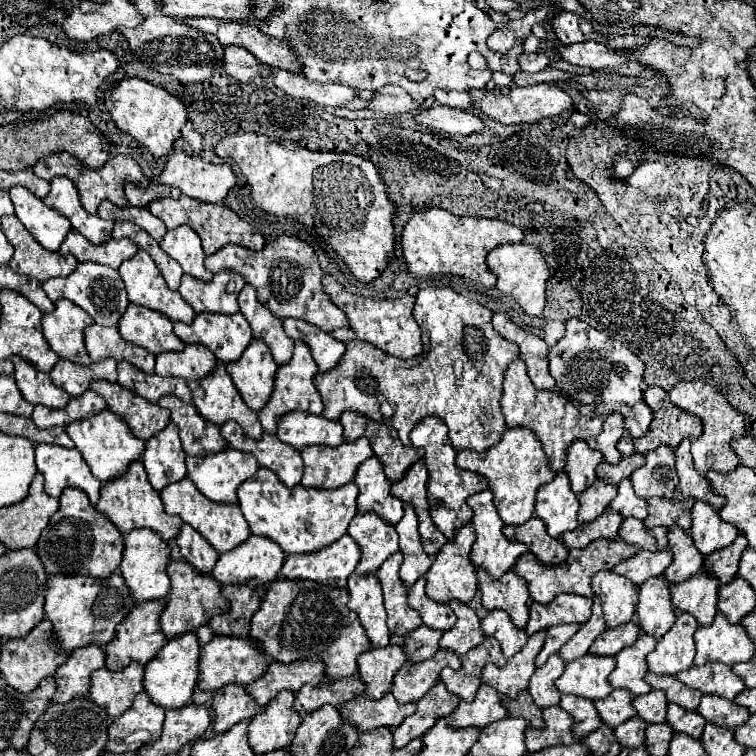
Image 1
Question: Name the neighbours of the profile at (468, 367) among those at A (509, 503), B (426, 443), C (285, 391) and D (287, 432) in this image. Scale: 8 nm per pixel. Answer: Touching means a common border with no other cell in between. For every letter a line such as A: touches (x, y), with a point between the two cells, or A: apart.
A: touches (484, 451)
B: touches (441, 423)
C: touches (319, 393)
D: touches (328, 418)

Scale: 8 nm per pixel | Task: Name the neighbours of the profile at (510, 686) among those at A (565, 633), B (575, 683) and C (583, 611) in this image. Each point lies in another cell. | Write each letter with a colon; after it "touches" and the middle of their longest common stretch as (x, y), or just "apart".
A: touches (540, 649)
B: apart
C: touches (536, 632)

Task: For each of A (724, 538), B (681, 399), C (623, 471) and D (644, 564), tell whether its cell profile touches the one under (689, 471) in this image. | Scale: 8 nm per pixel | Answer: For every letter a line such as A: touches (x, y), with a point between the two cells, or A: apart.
A: touches (708, 504)
B: touches (693, 460)
C: apart
D: apart

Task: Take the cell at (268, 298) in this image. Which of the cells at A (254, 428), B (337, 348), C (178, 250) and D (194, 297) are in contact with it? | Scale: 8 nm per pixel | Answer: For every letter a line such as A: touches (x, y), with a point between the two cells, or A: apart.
A: apart
B: touches (308, 323)
C: touches (206, 268)
D: touches (234, 272)

